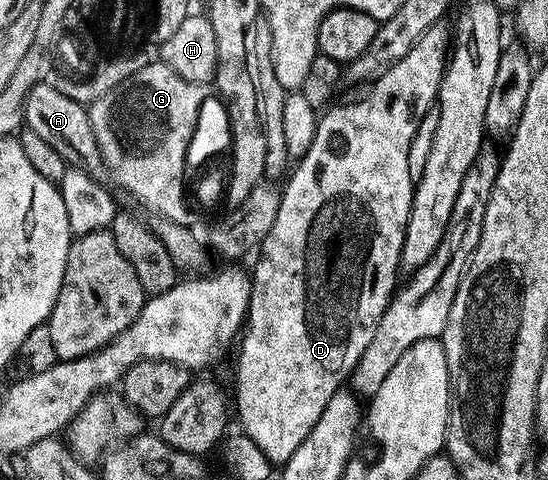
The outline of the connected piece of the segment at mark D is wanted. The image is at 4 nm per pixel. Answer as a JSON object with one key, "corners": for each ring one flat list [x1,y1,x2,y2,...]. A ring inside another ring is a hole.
{"corners":[[444,25,431,27,420,40,403,56,386,74,381,75,368,87,369,95,353,102,350,106,341,106,338,110,329,108,317,119,315,140,311,140,311,148,299,159,296,159,291,173,281,190,279,216,275,216,275,224,271,232,267,232,265,241,259,247,256,255,257,263,251,266,253,287,249,297,249,313,247,325,239,338,241,351,237,354,237,402,235,398,235,414,241,417,240,429,247,437,259,446,259,451,272,464,283,464,295,456,295,448,307,440,307,436,319,424,319,416,323,416,323,408,327,408,327,400,342,389,341,382,352,375,353,369,359,364,359,356,371,344,371,336,375,336,375,328,379,328,381,317,395,291,398,289,397,274,401,270,401,249,403,236,407,228,407,220,413,203,413,187,415,179,407,168,407,152,411,148,411,140,419,128,419,120,428,110,434,109,437,93,441,87,443,73,443,55,447,50,447,30]]}

